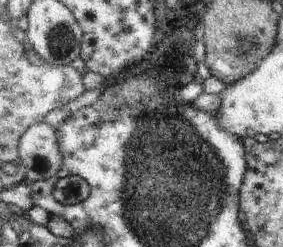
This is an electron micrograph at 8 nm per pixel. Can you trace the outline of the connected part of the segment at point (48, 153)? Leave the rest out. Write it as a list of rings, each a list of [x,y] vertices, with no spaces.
[[[47,123],[32,126],[22,136],[18,149],[29,183],[53,178],[61,170],[62,154],[56,129]]]

